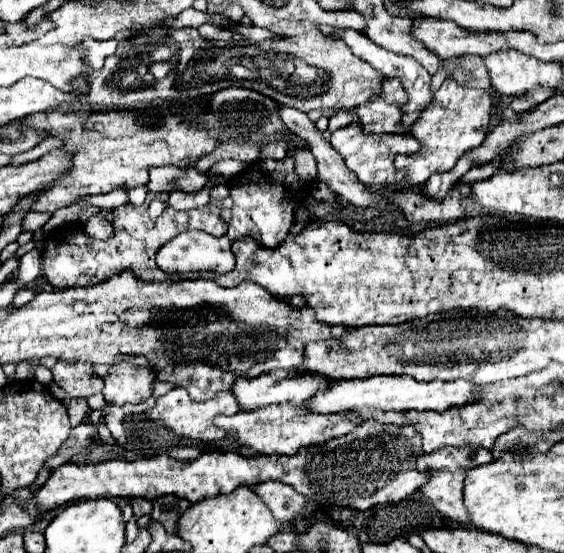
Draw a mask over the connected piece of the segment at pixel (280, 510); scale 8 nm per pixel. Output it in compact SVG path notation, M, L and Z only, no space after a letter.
M269 480L251 488L263 498L263 502L271 508L273 516L279 518L281 522L293 522L305 510L305 496L297 494L289 484Z

